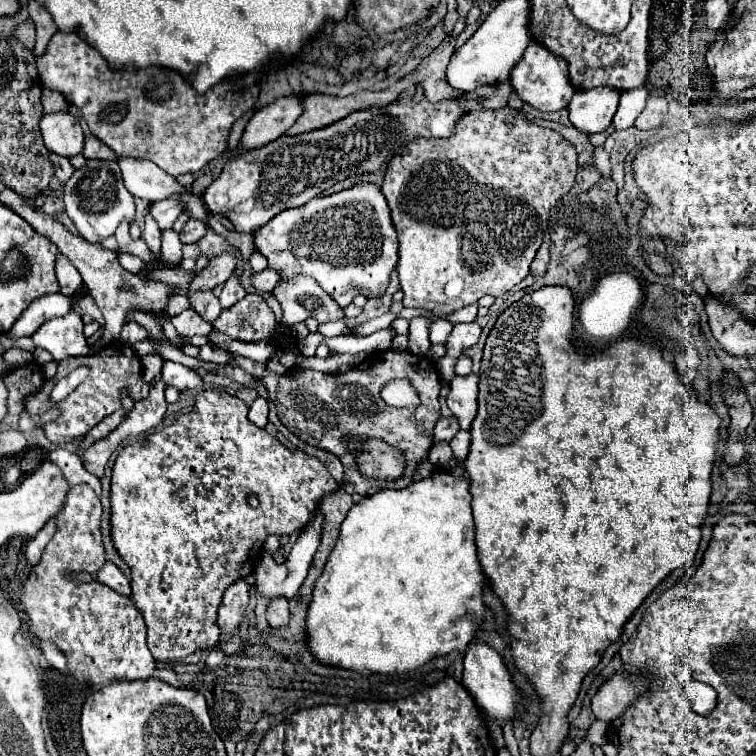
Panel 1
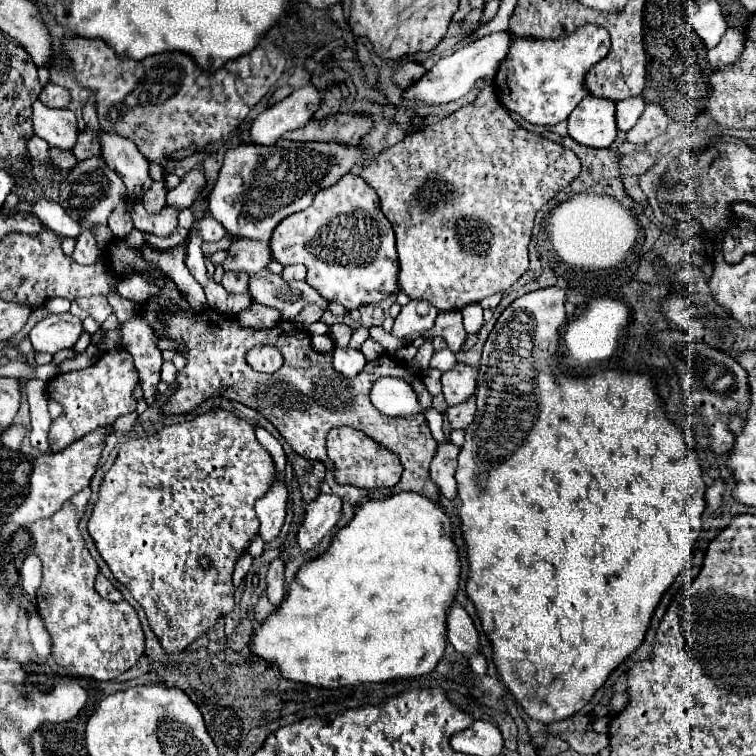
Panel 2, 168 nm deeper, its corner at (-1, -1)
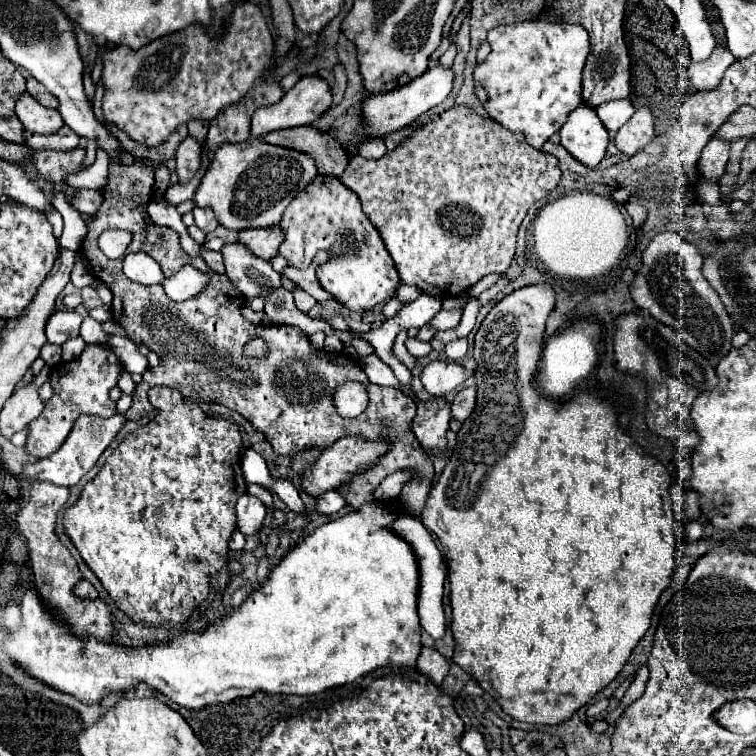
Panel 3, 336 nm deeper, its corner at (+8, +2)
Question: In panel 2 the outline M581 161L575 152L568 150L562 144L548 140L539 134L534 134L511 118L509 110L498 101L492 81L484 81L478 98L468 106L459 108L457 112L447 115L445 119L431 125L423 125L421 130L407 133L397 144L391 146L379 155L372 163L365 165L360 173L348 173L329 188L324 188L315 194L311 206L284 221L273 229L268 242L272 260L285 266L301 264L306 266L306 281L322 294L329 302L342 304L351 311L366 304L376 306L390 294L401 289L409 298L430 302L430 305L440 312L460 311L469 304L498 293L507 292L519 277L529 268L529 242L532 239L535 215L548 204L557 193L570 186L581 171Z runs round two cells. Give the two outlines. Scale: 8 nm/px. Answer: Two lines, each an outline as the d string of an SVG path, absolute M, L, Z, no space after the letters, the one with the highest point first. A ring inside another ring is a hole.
M484 81L478 98L468 106L459 108L457 112L447 115L445 119L431 125L423 125L421 130L407 133L397 144L391 146L379 155L372 163L365 165L360 171L360 176L372 186L380 198L381 210L385 218L393 227L396 238L396 250L398 254L399 273L398 284L400 289L411 299L420 299L430 302L430 305L440 312L460 311L469 304L481 302L481 300L498 293L507 292L519 277L529 268L529 242L532 239L535 215L543 206L548 204L557 193L570 186L581 171L581 161L575 152L568 150L562 144L548 140L539 134L534 134L511 118L509 110L498 101L493 89L492 81Z
M359 173L345 174L339 182L315 194L307 209L291 214L279 222L273 229L268 245L272 260L284 267L296 264L306 266L308 284L318 290L327 301L342 304L348 311L366 304L376 306L400 289L395 232L381 210L377 192Z

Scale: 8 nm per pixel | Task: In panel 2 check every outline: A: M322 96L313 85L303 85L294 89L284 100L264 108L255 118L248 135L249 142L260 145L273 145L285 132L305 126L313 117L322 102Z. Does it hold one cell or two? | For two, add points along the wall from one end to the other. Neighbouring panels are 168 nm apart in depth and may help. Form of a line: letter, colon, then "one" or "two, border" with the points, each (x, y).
A: one

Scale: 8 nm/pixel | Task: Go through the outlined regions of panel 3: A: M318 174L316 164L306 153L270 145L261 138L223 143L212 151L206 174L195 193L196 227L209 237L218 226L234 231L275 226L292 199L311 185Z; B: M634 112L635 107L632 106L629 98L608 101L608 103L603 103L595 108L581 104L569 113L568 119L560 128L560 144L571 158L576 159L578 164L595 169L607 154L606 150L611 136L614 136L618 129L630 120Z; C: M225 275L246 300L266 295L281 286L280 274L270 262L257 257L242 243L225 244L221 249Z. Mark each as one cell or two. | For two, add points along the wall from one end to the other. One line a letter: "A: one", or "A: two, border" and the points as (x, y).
A: two, border (197, 206), (209, 206), (213, 210), (219, 225)
B: two, border (595, 108), (594, 110), (599, 121), (610, 136)
C: one

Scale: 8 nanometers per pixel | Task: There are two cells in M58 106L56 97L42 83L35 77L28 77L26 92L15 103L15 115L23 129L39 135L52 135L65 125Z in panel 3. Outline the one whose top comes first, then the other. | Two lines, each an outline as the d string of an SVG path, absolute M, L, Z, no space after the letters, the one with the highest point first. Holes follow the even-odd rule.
M35 77L27 78L26 92L32 95L32 98L35 98L37 102L44 105L44 107L57 109L59 106L56 97L54 97L42 83L39 83Z
M27 92L17 99L15 115L23 129L39 135L52 135L65 125L57 109L44 107Z

